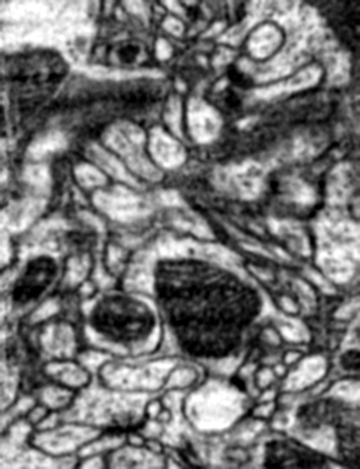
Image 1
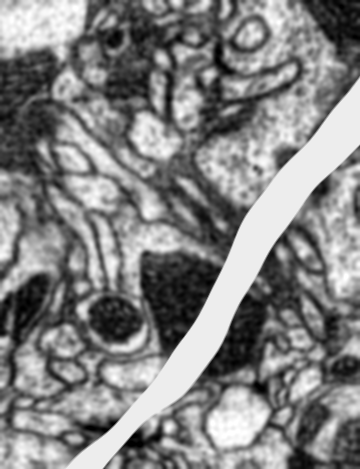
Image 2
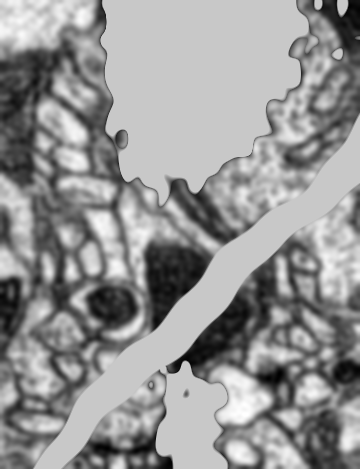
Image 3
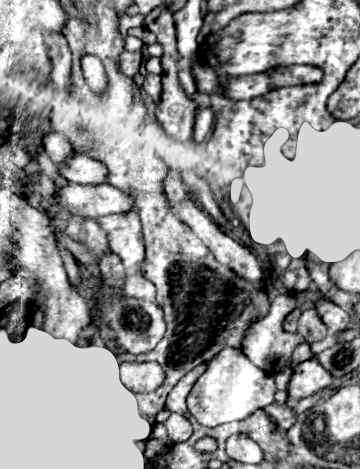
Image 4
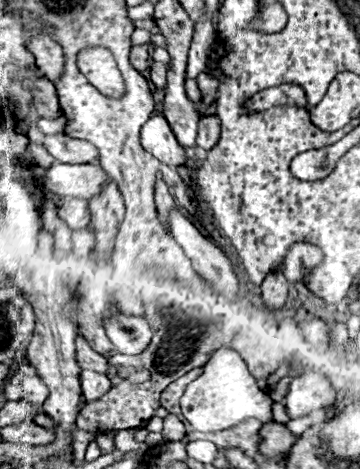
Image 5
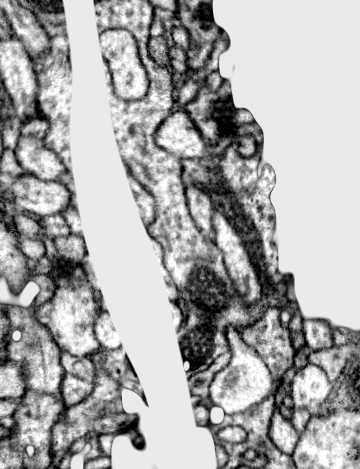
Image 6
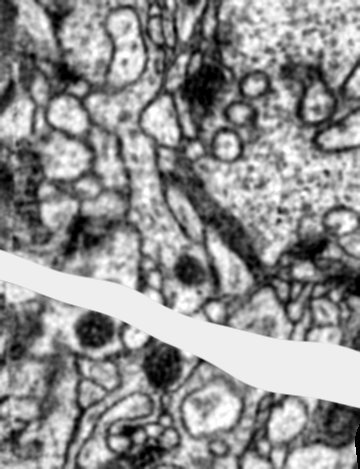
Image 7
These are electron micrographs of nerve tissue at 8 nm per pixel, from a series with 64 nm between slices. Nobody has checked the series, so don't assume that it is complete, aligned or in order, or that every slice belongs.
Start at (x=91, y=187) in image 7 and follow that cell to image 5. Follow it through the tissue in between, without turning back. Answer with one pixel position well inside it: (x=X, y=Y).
(x=77, y=215)

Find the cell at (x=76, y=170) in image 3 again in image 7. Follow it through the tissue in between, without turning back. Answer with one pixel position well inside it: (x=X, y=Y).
(x=64, y=112)

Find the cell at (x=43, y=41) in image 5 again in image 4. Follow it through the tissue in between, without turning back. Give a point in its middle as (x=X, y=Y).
(x=60, y=55)

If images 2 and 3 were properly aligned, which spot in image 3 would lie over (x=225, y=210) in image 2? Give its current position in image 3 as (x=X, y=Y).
(x=217, y=207)

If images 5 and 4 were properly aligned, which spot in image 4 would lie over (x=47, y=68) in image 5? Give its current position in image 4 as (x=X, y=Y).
(x=52, y=55)

